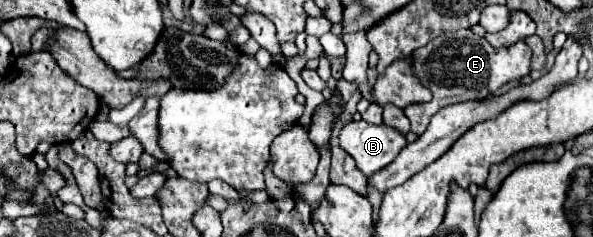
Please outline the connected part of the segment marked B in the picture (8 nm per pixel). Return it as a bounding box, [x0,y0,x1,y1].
[340,120,406,176]

